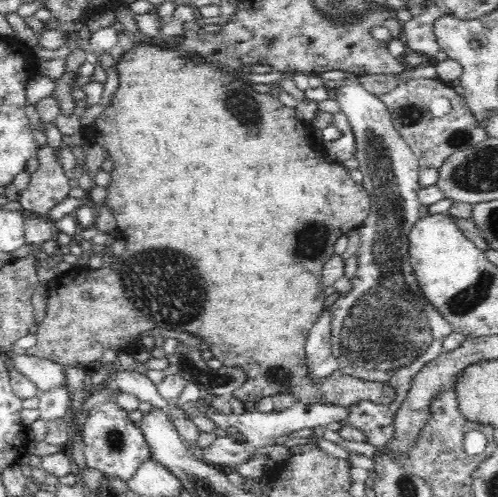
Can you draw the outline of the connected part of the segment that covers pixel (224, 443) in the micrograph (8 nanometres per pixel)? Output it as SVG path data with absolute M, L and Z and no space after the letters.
M228 436L216 437L208 447L203 448L202 460L210 465L237 467L250 458L250 451L245 444Z

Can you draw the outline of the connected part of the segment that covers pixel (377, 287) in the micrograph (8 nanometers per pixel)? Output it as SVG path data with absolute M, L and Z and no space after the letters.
M350 73L350 76L338 86L334 96L336 96L334 100L340 104L340 110L350 120L350 127L353 129L356 143L354 156L359 161L359 169L364 175L362 184L370 194L371 209L364 222L357 227L361 244L357 252L357 271L350 279L351 288L329 307L333 317L330 348L336 357L339 369L344 374L360 380L384 382L394 390L394 399L387 405L362 401L348 407L345 424L351 424L354 428L362 430L375 449L394 440L395 416L400 405L406 400L416 373L446 351L442 347L442 341L453 332L453 327L424 298L409 261L409 230L412 230L414 223L420 218L418 209L421 203L418 201L418 192L422 187L419 182L421 168L417 158L396 131L388 108L381 102L380 97L362 88L358 76Z

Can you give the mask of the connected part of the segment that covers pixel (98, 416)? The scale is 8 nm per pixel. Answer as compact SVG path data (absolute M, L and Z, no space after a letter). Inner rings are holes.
M112 394L102 406L97 404L88 411L83 424L83 441L87 466L96 468L107 478L118 476L127 481L151 454L143 430L128 417L128 412L116 403L116 394Z

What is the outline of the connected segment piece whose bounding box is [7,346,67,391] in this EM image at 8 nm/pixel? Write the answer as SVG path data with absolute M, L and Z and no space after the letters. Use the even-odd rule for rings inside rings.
M15 346L9 350L7 360L20 374L29 378L39 391L47 391L50 387L66 387L65 367L47 358L29 355Z

